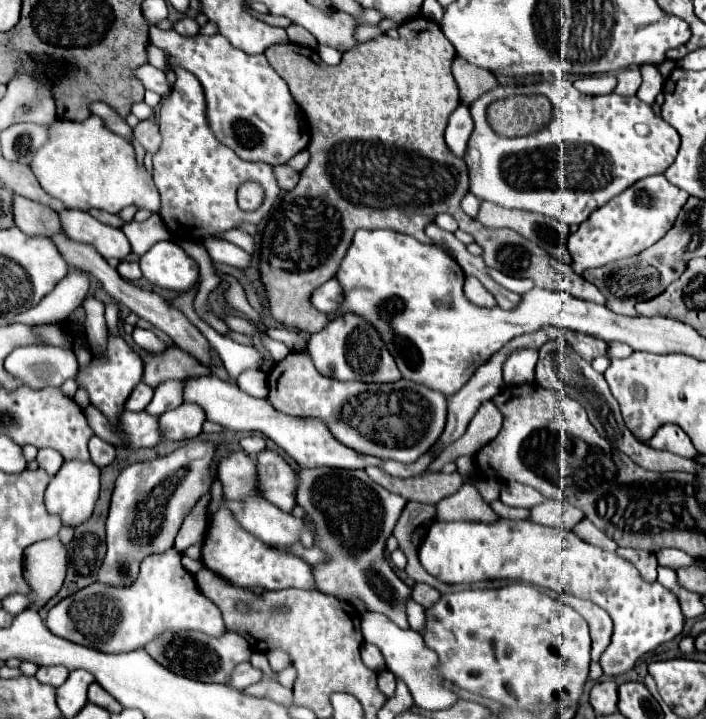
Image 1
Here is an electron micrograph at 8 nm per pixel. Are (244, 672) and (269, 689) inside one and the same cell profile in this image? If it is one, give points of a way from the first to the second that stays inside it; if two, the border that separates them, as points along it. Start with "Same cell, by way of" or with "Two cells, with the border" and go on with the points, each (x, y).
Two cells, with the border (242, 691), (243, 689), (250, 687), (251, 685), (257, 684), (259, 681), (261, 681), (261, 679), (264, 678)

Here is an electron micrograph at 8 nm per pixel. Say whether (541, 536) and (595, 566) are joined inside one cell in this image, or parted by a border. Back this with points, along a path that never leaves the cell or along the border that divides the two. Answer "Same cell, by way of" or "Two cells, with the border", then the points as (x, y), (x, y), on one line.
Same cell, by way of (561, 555), (589, 563)

